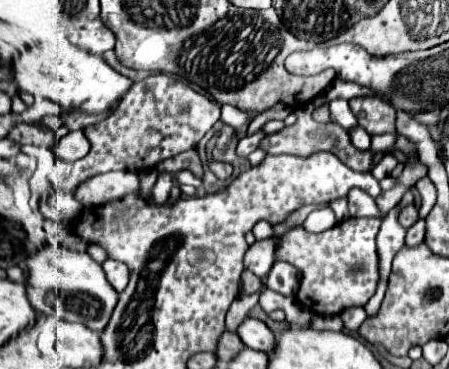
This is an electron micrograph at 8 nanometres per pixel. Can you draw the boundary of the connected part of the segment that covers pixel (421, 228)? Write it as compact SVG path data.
M417 220L405 236L405 244L407 246L419 246L425 240L425 220Z

